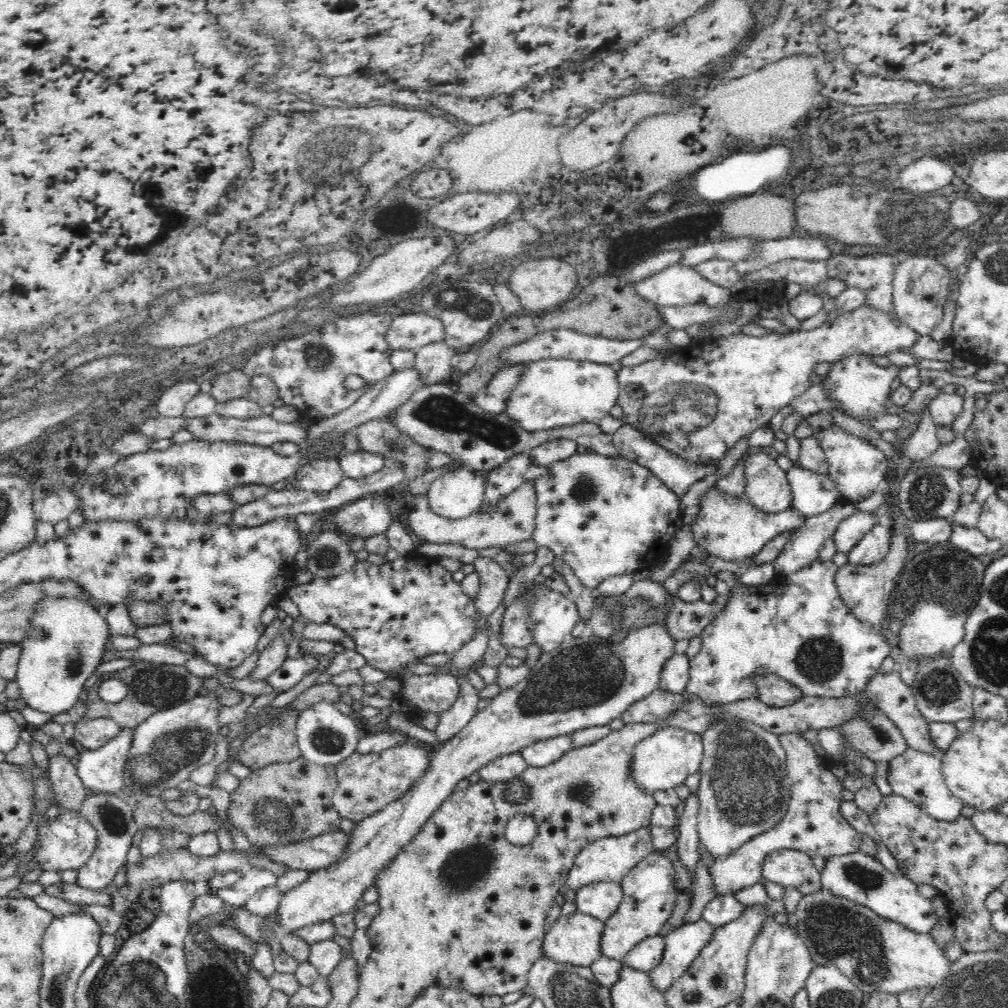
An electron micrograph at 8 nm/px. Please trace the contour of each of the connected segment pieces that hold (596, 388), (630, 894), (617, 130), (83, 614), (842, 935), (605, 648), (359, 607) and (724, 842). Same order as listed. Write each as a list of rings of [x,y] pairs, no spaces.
[[[547,358],[525,363],[523,375],[512,392],[508,406],[502,413],[515,420],[528,432],[548,430],[552,427],[568,426],[585,422],[597,422],[616,406],[619,396],[617,372],[608,364],[598,364],[589,360],[571,358]]]
[[[653,851],[628,871],[620,882],[623,888],[622,902],[617,911],[605,920],[600,943],[601,956],[623,961],[624,956],[641,940],[659,934],[670,918],[676,900],[673,874],[674,864],[660,851]]]
[[[648,92],[624,96],[614,102],[608,102],[606,106],[602,106],[600,110],[590,114],[586,120],[582,120],[572,132],[568,132],[564,138],[560,138],[558,152],[562,156],[562,164],[570,166],[570,170],[588,170],[592,166],[598,166],[600,162],[610,160],[614,156],[614,152],[618,152],[622,138],[628,134],[628,130],[632,130],[636,126],[636,122],[640,122],[642,118],[656,114],[656,112],[660,114],[660,112],[676,110],[682,104],[684,104],[682,98],[680,100],[664,98],[662,94],[648,94]]]
[[[58,597],[42,599],[31,616],[31,629],[24,640],[21,640],[20,660],[17,666],[17,681],[21,697],[26,704],[53,716],[68,712],[82,694],[84,682],[100,664],[106,649],[106,642],[112,636],[110,625],[104,619],[104,614],[88,605],[86,601],[74,597]]]
[[[822,888],[805,894],[799,900],[795,914],[797,920],[795,932],[801,943],[808,948],[815,964],[834,965],[866,997],[874,992],[898,995],[916,988],[928,988],[931,991],[940,986],[949,973],[951,963],[945,957],[943,949],[936,945],[932,935],[912,931],[894,920],[882,918],[872,909],[848,898],[836,896],[828,889]]]
[[[654,622],[645,623],[635,629],[630,629],[626,637],[620,642],[610,642],[608,639],[595,638],[594,643],[572,645],[569,641],[564,646],[542,653],[540,658],[531,667],[528,676],[518,682],[516,686],[501,691],[490,700],[490,704],[476,713],[459,734],[450,738],[446,743],[433,748],[430,755],[430,766],[422,780],[410,788],[410,792],[402,794],[398,800],[387,804],[380,812],[367,816],[364,820],[355,823],[349,834],[348,848],[340,856],[338,862],[309,872],[308,878],[299,885],[283,893],[278,908],[278,923],[286,934],[295,935],[303,926],[317,922],[332,921],[337,914],[354,910],[357,900],[367,888],[374,885],[380,872],[394,861],[402,850],[411,844],[414,836],[424,828],[426,820],[440,808],[440,804],[455,792],[456,785],[468,779],[475,772],[479,772],[488,762],[520,752],[522,748],[556,736],[568,736],[576,731],[590,727],[606,726],[612,720],[621,718],[630,705],[637,700],[646,698],[658,689],[661,672],[666,661],[675,653],[676,641],[670,637],[667,627]]]
[[[406,556],[398,558],[397,560],[394,560],[394,562],[386,562],[386,564],[382,564],[382,566],[376,566],[376,564],[371,563],[369,564],[367,561],[358,561],[356,566],[348,572],[330,578],[314,577],[308,583],[288,588],[286,594],[290,599],[292,599],[292,601],[294,601],[294,603],[296,603],[296,606],[299,608],[299,611],[306,622],[321,625],[332,625],[343,630],[347,636],[349,636],[349,645],[351,645],[358,654],[362,654],[362,656],[364,656],[367,664],[376,668],[376,670],[389,672],[389,674],[396,676],[399,680],[404,678],[399,675],[401,672],[404,673],[408,664],[418,664],[424,656],[438,653],[451,656],[454,652],[458,652],[464,644],[468,643],[469,640],[472,640],[475,633],[478,631],[480,624],[483,622],[480,618],[476,617],[476,601],[464,593],[460,583],[452,579],[452,573],[449,570],[446,570],[444,566],[434,562],[434,565],[431,567],[430,558],[407,558]]]
[[[718,720],[701,734],[703,760],[698,788],[698,832],[712,857],[732,854],[754,836],[774,828],[792,798],[787,755],[779,736],[754,722]]]

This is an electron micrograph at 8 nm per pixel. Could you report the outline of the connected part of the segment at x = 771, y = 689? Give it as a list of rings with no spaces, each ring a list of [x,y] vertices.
[[[758,673],[753,676],[753,682],[757,699],[770,707],[786,707],[804,695],[802,689],[774,673]]]

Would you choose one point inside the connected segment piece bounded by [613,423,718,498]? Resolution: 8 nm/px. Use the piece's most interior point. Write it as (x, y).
(678, 474)

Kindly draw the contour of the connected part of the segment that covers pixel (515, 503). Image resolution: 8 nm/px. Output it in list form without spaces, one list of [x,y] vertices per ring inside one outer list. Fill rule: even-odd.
[[[532,481],[524,482],[520,488],[516,488],[508,496],[500,498],[494,508],[490,508],[486,512],[476,512],[461,519],[438,516],[430,508],[426,494],[416,494],[416,496],[407,494],[407,486],[399,494],[400,496],[396,500],[401,503],[401,509],[403,506],[410,508],[410,512],[403,510],[401,514],[405,516],[405,521],[408,521],[408,529],[420,543],[446,544],[451,542],[474,549],[492,548],[493,546],[503,548],[506,544],[514,544],[532,538],[535,529],[536,491]],[[412,504],[414,504],[413,509]]]

